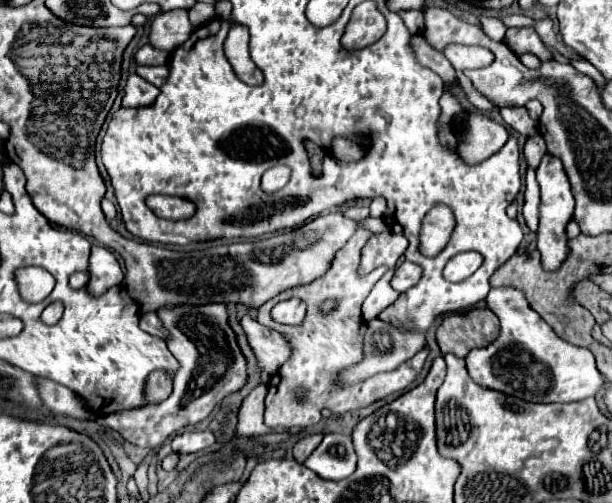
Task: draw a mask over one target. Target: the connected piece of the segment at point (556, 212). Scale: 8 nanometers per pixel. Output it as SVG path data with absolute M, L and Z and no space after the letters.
M546 155L536 169L536 178L540 185L540 223L538 223L538 251L542 253L542 265L546 269L558 269L562 261L568 255L568 239L566 239L566 223L572 219L572 211L575 207L575 199L570 191L568 177L564 173L562 161L554 155Z

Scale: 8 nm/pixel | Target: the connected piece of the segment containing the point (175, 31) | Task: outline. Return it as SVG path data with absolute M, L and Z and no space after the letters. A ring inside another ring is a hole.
M186 11L158 13L152 21L148 41L154 49L162 49L170 53L187 41L194 29Z

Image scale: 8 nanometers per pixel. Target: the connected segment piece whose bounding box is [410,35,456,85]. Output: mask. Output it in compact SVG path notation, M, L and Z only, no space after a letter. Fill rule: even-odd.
M414 35L410 39L410 47L418 59L418 63L426 69L432 69L436 75L440 75L440 79L446 85L456 85L456 71L450 65L450 61L432 45L428 45L428 41L422 35Z

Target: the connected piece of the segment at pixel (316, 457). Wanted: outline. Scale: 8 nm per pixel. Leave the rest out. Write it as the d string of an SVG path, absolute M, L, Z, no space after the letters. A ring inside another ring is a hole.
M340 433L324 435L322 443L314 449L314 453L304 463L316 475L324 479L346 479L356 469L356 453L352 447L352 439Z

